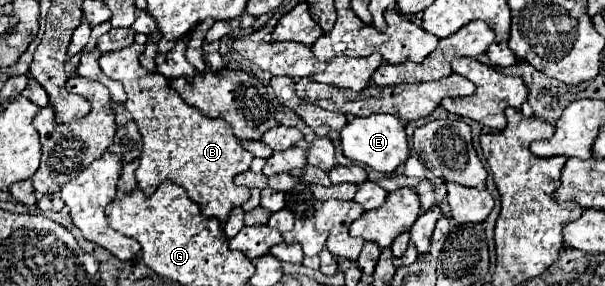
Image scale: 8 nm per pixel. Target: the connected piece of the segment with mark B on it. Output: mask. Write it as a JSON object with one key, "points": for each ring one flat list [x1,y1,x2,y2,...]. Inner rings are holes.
{"points":[[134,42,122,50,106,52,98,60,106,76,124,84,128,94,124,106,134,116,144,140,140,166,136,170,138,188,150,196,162,182,170,180,182,186,188,196,200,204,202,214,226,222,228,212,250,198,250,190,246,186,236,186,234,176,246,172,254,156,240,146,240,140,232,134,228,122,204,116,198,108,188,106,162,74,146,72,138,62,142,52,144,46]]}

